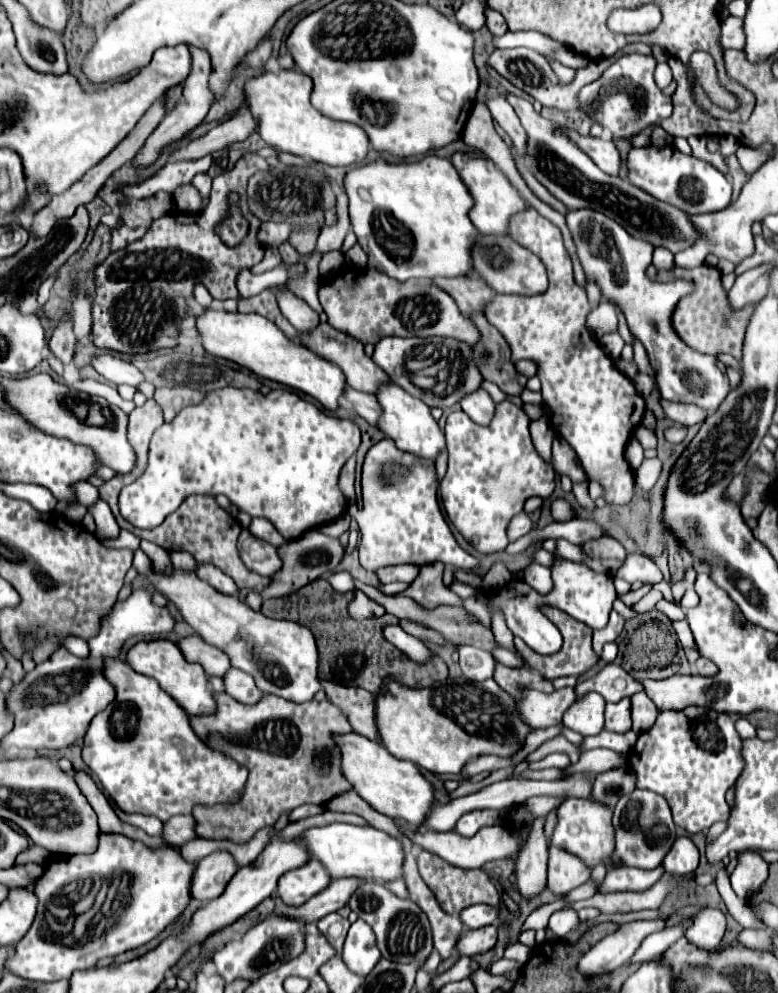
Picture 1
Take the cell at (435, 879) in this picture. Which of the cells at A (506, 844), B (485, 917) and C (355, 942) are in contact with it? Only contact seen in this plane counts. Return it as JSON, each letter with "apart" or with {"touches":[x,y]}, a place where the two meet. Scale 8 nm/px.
{"A":{"touches":[462,867]},"B":{"touches":[479,903]},"C":"apart"}

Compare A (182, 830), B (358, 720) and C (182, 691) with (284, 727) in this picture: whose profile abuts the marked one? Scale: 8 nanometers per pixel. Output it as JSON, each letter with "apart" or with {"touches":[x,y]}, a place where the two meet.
{"A":{"touches":[193,825]},"B":{"touches":[342,713]},"C":{"touches":[213,713]}}

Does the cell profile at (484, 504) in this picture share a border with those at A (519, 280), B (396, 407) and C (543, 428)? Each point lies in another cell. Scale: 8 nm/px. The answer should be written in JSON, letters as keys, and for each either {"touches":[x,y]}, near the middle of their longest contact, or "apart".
{"A":"apart","B":{"touches":[444,437]},"C":{"touches":[534,444]}}

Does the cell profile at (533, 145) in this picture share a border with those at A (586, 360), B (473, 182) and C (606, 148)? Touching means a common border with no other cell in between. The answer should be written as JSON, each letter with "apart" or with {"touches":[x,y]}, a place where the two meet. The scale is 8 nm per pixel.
{"A":"apart","B":"apart","C":{"touches":[586,154]}}

